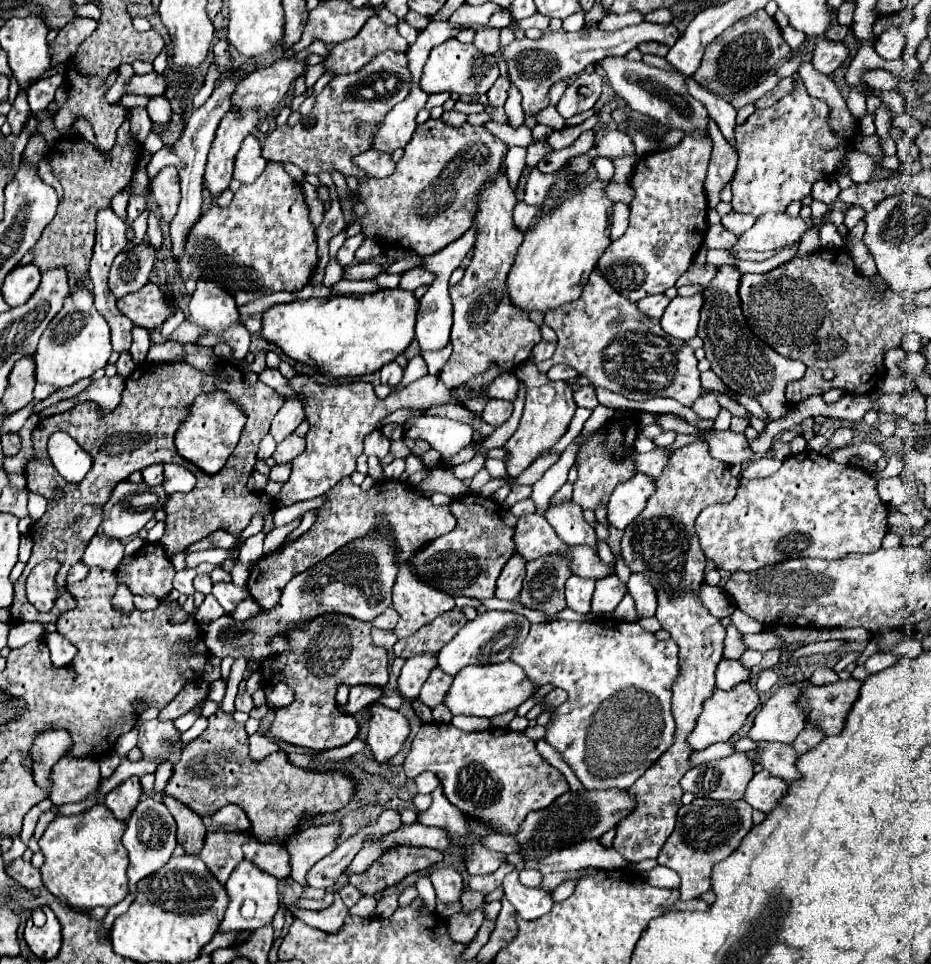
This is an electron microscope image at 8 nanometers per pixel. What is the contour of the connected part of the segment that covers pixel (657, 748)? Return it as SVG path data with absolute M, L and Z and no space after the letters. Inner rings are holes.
M608 619L592 621L550 621L534 623L528 637L510 657L538 685L550 683L568 691L568 701L560 705L546 725L544 741L562 753L574 775L586 789L628 789L674 741L674 717L670 711L672 683L678 677L678 645L672 639L658 641L654 633L636 623Z

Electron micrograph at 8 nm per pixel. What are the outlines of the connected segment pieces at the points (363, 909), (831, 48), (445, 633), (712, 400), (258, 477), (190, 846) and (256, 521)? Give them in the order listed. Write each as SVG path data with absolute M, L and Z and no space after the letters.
M366 895L366 897L362 897L352 909L350 909L350 913L352 915L358 915L358 917L372 917L374 915L374 911L376 911L376 897L370 897L370 895Z
M820 39L814 47L814 55L812 55L812 65L814 69L818 69L824 75L830 75L836 67L840 67L844 63L844 59L848 59L848 49L844 47L844 43L838 41L826 41Z
M454 607L452 611L446 611L444 615L438 615L432 623L424 625L418 633L398 641L394 645L396 657L408 659L418 653L438 653L460 629L468 623L462 609Z
M704 395L704 397L700 397L700 399L692 405L692 409L694 409L702 419L716 419L722 407L720 407L716 395Z
M253 471L253 473L250 475L247 487L251 491L263 491L267 485L268 479L266 476L260 474L257 471Z
M162 795L162 803L168 807L172 817L176 819L178 825L178 843L186 849L188 855L198 855L200 849L204 847L204 837L206 837L206 827L202 825L200 815L196 815L192 809L182 805L170 795Z
M256 513L248 527L241 533L241 537L246 540L249 536L262 531L264 525L264 518L262 514Z

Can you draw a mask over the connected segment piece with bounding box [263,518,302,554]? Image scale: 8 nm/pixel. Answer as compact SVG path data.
M302 518L296 519L288 525L275 528L271 532L269 532L265 537L263 544L264 553L272 553L281 545L283 545L286 537L300 525L301 520Z

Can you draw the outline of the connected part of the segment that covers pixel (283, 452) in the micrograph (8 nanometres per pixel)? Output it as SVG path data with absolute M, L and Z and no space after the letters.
M290 433L282 443L278 443L272 457L276 459L276 463L286 463L286 461L292 461L294 457L298 457L302 451L304 451L304 437Z

